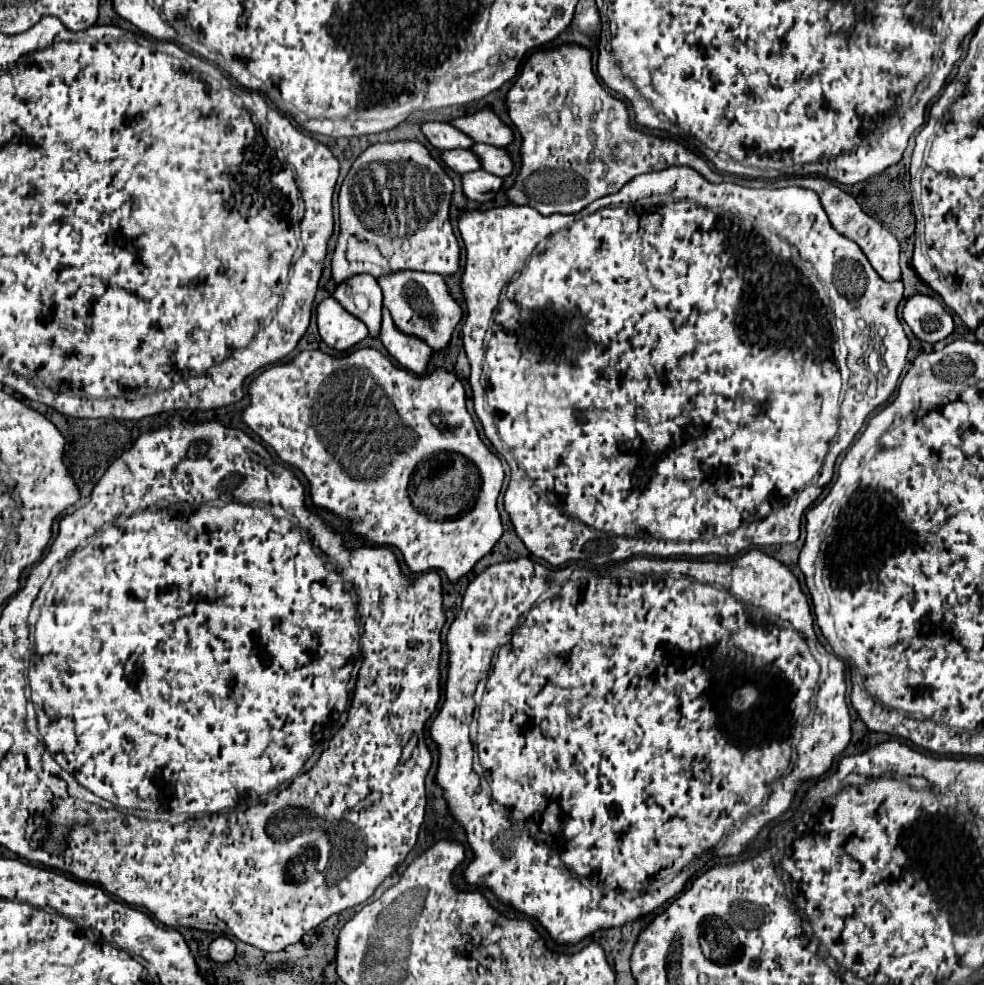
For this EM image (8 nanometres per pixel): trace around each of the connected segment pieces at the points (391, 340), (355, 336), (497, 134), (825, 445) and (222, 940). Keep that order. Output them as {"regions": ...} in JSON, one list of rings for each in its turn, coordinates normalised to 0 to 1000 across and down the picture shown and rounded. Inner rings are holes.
{"regions":[[[[390,316],[388,320],[388,336],[386,336],[386,346],[392,352],[392,356],[415,377],[423,379],[423,381],[431,381],[437,364],[439,364],[439,356],[437,352],[433,352],[433,348],[429,348],[427,344],[419,344],[417,340],[409,340],[398,324],[396,318]]],[[[329,304],[323,314],[323,336],[327,346],[341,356],[354,356],[364,350],[372,340],[372,330],[360,324],[341,304]]],[[[490,111],[482,117],[461,121],[459,125],[484,145],[516,149],[522,143],[522,133],[514,125],[510,125],[498,111]]],[[[679,170],[677,174],[669,174],[669,176],[661,176],[661,178],[648,178],[648,182],[636,186],[636,190],[632,190],[632,194],[618,198],[616,204],[618,206],[614,212],[608,212],[608,206],[598,208],[598,212],[593,212],[593,214],[604,214],[600,218],[593,218],[593,214],[589,214],[585,218],[569,218],[569,216],[549,218],[545,212],[541,212],[537,208],[520,208],[518,206],[512,210],[496,212],[496,214],[472,216],[467,220],[467,226],[465,226],[467,239],[470,239],[472,249],[474,249],[474,257],[476,257],[474,275],[470,281],[470,293],[472,293],[474,308],[476,308],[476,320],[474,320],[470,338],[472,338],[472,354],[474,354],[474,360],[478,364],[478,371],[480,371],[478,391],[480,391],[480,399],[482,399],[482,415],[484,415],[486,425],[490,427],[492,440],[498,446],[500,454],[508,462],[512,462],[512,466],[516,468],[516,472],[520,476],[518,490],[516,490],[516,496],[512,501],[512,517],[516,519],[526,545],[530,547],[530,551],[535,553],[535,557],[541,563],[557,570],[561,576],[569,576],[577,570],[598,570],[602,574],[614,574],[620,570],[636,570],[644,563],[659,563],[659,565],[683,565],[683,563],[689,563],[689,565],[691,563],[744,565],[744,563],[748,563],[756,557],[762,557],[762,555],[809,551],[813,545],[815,523],[833,505],[833,501],[839,496],[839,492],[846,488],[848,468],[854,462],[854,458],[864,454],[870,440],[876,436],[880,423],[892,411],[902,407],[902,403],[907,401],[907,397],[913,389],[913,383],[921,371],[921,358],[923,358],[925,346],[923,346],[923,342],[921,342],[921,338],[919,338],[919,334],[911,322],[913,308],[917,306],[917,299],[919,299],[917,285],[900,287],[898,283],[894,283],[892,277],[886,273],[884,265],[880,263],[880,259],[876,259],[874,251],[868,245],[852,239],[852,235],[848,235],[848,230],[843,230],[843,224],[839,222],[839,214],[835,214],[831,198],[827,198],[827,194],[823,194],[823,192],[815,192],[815,190],[758,192],[758,190],[752,190],[746,186],[722,186],[722,184],[713,182],[713,178],[709,178],[709,174],[705,174],[701,170]],[[884,356],[892,356],[892,360],[894,360],[892,379],[884,377],[884,369],[882,369]],[[575,409],[579,409],[579,425],[575,425]],[[606,539],[616,539],[616,541],[624,541],[628,545],[638,545],[638,547],[646,547],[650,543],[661,543],[667,549],[606,549]]],[[[222,951],[211,961],[211,974],[217,978],[232,978],[238,974],[238,957],[232,951]]]]}

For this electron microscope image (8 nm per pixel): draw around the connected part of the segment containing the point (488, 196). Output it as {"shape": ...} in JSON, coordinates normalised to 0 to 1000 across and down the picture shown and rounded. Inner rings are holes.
{"shape":[[[492,172],[480,174],[478,178],[470,178],[470,188],[472,188],[472,198],[480,204],[486,206],[494,206],[500,204],[504,200],[504,196],[508,194],[512,182],[494,176]]]}

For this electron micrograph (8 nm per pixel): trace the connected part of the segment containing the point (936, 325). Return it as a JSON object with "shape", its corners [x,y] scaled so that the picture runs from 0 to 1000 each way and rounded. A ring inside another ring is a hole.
{"shape":[[[929,299],[919,310],[919,326],[935,346],[951,348],[970,336],[967,320],[959,310],[943,299]]]}

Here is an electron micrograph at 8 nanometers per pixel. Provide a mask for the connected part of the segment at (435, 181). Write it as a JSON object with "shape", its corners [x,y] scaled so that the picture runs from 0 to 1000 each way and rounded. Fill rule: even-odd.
{"shape":[[[400,143],[400,145],[380,145],[376,147],[358,168],[356,176],[352,178],[348,192],[346,192],[346,237],[341,245],[341,253],[337,257],[337,283],[341,289],[352,285],[364,277],[376,277],[378,281],[386,283],[390,273],[376,267],[356,267],[352,265],[352,247],[358,239],[370,243],[384,251],[386,259],[394,265],[396,275],[431,275],[431,277],[445,277],[449,281],[461,279],[467,273],[467,251],[457,226],[457,208],[459,208],[461,186],[451,174],[451,170],[437,157],[433,147],[427,143]],[[409,194],[417,194],[417,206],[409,198]],[[402,196],[411,202],[411,210],[402,212]]]}

